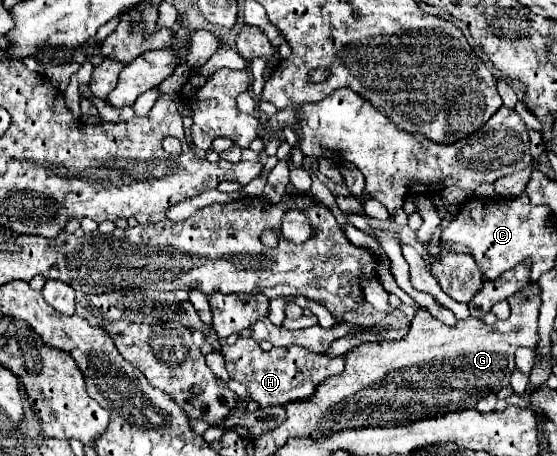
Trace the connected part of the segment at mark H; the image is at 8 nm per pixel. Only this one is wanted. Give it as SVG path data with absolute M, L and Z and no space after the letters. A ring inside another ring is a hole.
M238 338L236 344L224 344L222 354L226 358L226 370L232 380L242 382L248 388L250 398L260 406L282 406L290 400L300 400L300 398L310 398L316 386L342 372L344 370L344 358L328 358L324 354L310 352L300 346L290 346L290 348L272 348L270 352L262 352L262 348L252 340L252 338Z

